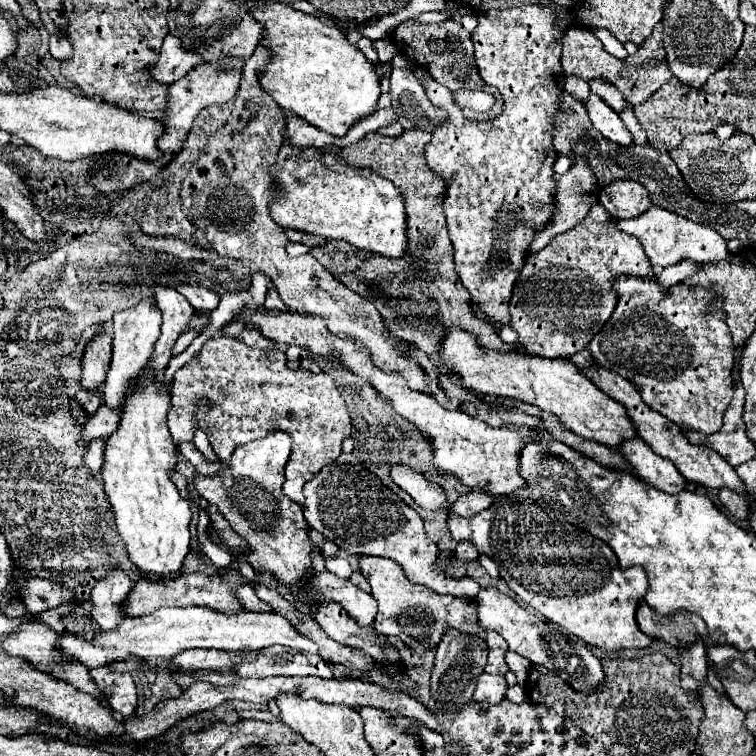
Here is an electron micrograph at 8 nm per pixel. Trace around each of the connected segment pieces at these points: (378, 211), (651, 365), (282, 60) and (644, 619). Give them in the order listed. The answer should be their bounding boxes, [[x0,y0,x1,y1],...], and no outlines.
[[270,140,408,258],[588,276,734,436],[252,2,382,136],[636,602,708,646]]

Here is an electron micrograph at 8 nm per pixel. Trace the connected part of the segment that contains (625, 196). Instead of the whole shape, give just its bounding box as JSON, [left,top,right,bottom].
[600,180,652,220]

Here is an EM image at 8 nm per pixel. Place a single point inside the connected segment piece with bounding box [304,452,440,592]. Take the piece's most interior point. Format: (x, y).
(348, 505)

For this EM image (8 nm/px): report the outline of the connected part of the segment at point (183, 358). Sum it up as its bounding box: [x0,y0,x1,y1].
[164,352,192,380]

